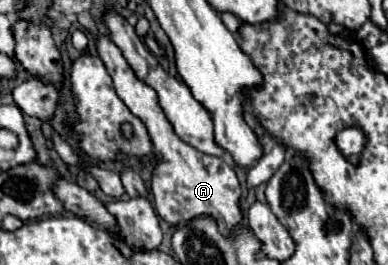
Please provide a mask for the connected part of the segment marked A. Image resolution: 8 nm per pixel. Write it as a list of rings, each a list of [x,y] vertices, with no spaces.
[[[97,36],[97,52],[107,68],[107,72],[113,78],[117,96],[125,102],[125,106],[143,120],[143,124],[147,126],[155,152],[159,156],[159,162],[153,170],[153,180],[151,180],[151,188],[153,188],[153,202],[155,208],[159,212],[159,216],[169,222],[169,224],[179,224],[179,222],[187,222],[193,216],[199,214],[209,214],[217,220],[221,232],[229,234],[237,224],[241,224],[243,216],[239,210],[239,196],[241,196],[241,188],[239,188],[239,180],[235,176],[233,166],[217,156],[209,156],[203,154],[199,150],[195,150],[191,144],[183,142],[171,122],[167,120],[165,112],[159,106],[157,100],[157,92],[147,86],[141,78],[135,76],[133,68],[129,66],[129,62],[123,58],[121,50],[115,46],[115,42],[109,36]]]

